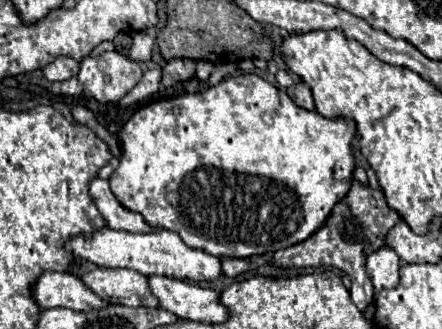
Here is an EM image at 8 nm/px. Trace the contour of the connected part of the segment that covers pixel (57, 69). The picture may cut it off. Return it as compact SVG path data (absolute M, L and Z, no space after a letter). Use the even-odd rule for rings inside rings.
M57 57L53 63L49 63L43 69L43 73L51 83L65 81L65 79L71 79L79 73L79 61L75 61L73 57Z

